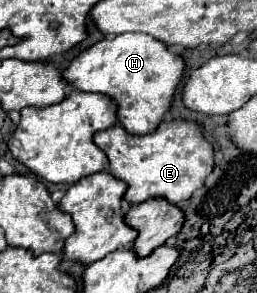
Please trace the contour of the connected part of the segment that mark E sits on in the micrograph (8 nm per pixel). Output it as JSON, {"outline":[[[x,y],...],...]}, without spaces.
{"outline":[[[166,121],[148,135],[128,135],[118,125],[98,131],[92,141],[106,153],[108,173],[128,185],[124,201],[130,205],[156,197],[164,197],[168,203],[178,205],[180,201],[190,199],[214,169],[214,149],[204,139],[202,127],[190,121]]]}

